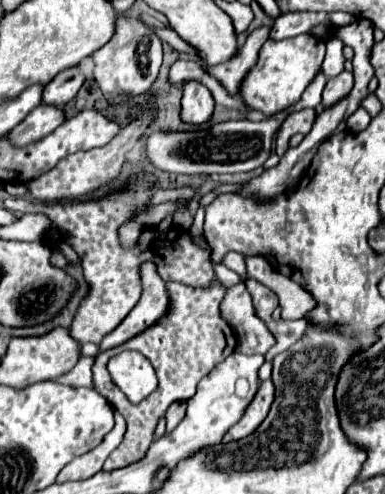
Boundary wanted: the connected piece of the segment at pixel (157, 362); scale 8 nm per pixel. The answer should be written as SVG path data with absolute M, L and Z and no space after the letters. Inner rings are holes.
M213 279L207 287L191 287L191 285L183 285L177 281L169 281L165 285L167 293L169 293L167 313L155 325L145 329L143 333L131 337L129 341L125 341L123 345L119 345L115 349L101 351L101 355L95 357L95 367L93 367L95 389L127 421L127 433L125 433L121 445L107 457L103 471L127 467L127 465L143 459L149 445L153 443L155 425L157 425L159 417L165 415L167 407L175 401L191 399L197 391L197 383L205 375L209 375L221 361L225 361L225 349L227 349L227 353L235 351L237 341L229 329L227 329L227 337L225 337L225 319L221 317L221 301L227 293L227 287L219 279ZM127 349L135 349L135 351L143 353L151 361L153 369L157 371L157 379L159 379L157 389L149 397L145 397L145 401L141 401L139 405L133 405L125 397L125 393L121 393L121 389L113 383L113 379L107 371L109 359Z

